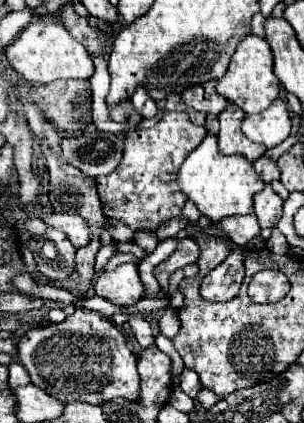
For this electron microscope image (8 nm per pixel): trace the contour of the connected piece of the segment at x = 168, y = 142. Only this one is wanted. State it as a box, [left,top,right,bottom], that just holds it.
[95,111,207,231]

